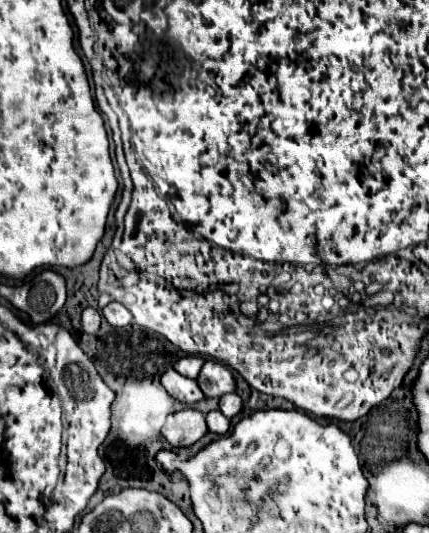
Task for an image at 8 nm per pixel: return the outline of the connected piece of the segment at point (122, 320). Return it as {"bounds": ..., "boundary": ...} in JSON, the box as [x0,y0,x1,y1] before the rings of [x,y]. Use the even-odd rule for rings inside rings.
{"bounds":[101,302,133,328],"boundary":[[[111,302],[111,304],[107,304],[107,306],[101,310],[101,314],[103,314],[105,320],[107,320],[111,326],[115,326],[115,328],[129,326],[131,320],[133,320],[131,312],[129,312],[123,304],[119,304],[119,302]]]}

